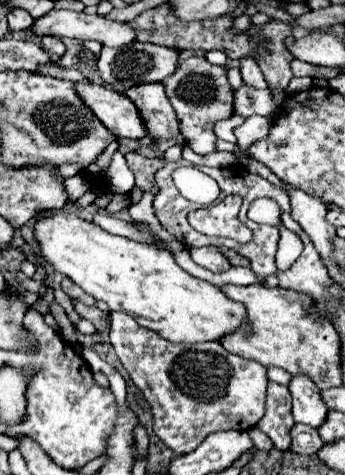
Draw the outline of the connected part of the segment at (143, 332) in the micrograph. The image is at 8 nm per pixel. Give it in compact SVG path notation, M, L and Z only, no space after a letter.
M124 312L110 314L110 344L114 346L122 366L128 370L130 378L144 394L150 404L150 412L154 418L154 434L164 442L166 448L176 454L188 454L196 450L196 446L212 432L218 430L250 430L264 416L266 406L266 386L268 376L266 368L258 362L246 360L238 354L230 354L218 342L202 342L202 344L172 344L164 340L160 334L142 328L132 316Z

